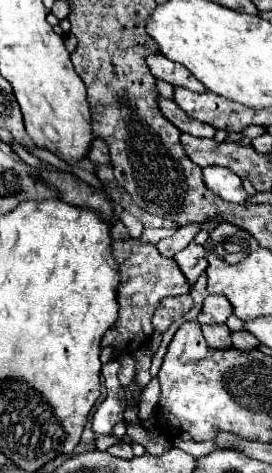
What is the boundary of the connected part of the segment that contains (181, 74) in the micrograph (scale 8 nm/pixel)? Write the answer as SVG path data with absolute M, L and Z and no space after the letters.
M150 55L148 59L148 67L152 71L152 75L160 81L166 81L170 83L172 87L186 87L190 91L198 91L198 93L204 93L206 87L184 67L184 65L178 65L170 59L166 59L164 55Z

